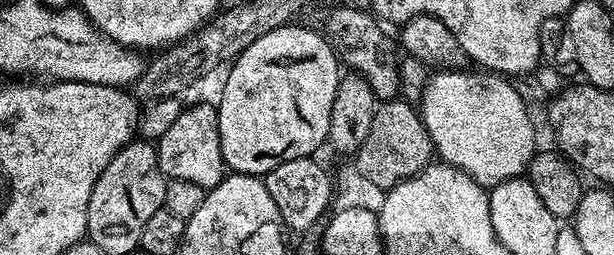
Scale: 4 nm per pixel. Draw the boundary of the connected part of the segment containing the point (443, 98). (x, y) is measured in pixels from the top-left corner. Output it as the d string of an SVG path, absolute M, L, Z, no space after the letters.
M441 69L425 87L421 95L419 110L421 119L433 143L436 158L449 163L471 176L480 187L492 189L508 179L524 176L533 160L535 146L530 142L530 123L522 111L522 92L512 87L508 78L496 73L478 73L470 69Z

